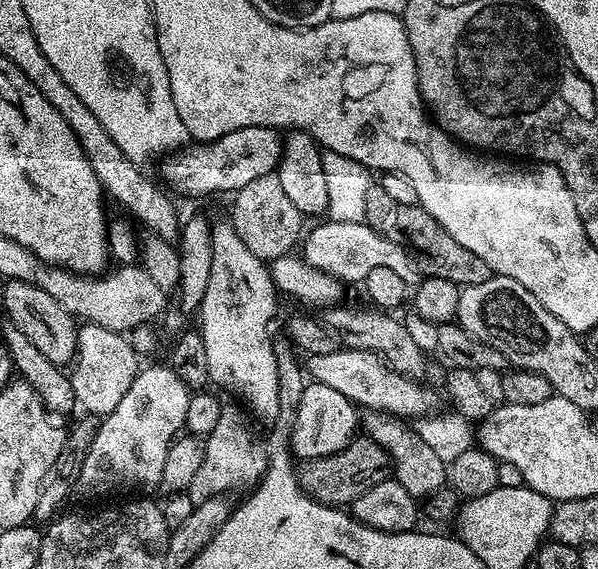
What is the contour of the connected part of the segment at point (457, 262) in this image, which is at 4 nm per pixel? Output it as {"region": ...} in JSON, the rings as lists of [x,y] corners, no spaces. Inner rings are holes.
{"region":[[[372,184],[368,188],[368,196],[364,200],[364,216],[366,225],[372,227],[380,236],[400,244],[406,250],[413,252],[415,255],[423,254],[426,258],[418,258],[416,269],[419,275],[428,278],[439,278],[440,280],[452,280],[452,284],[459,287],[471,286],[472,284],[484,284],[492,276],[492,271],[476,252],[468,252],[464,244],[456,244],[423,206],[413,206],[412,204],[399,204],[384,192],[381,184]]]}

